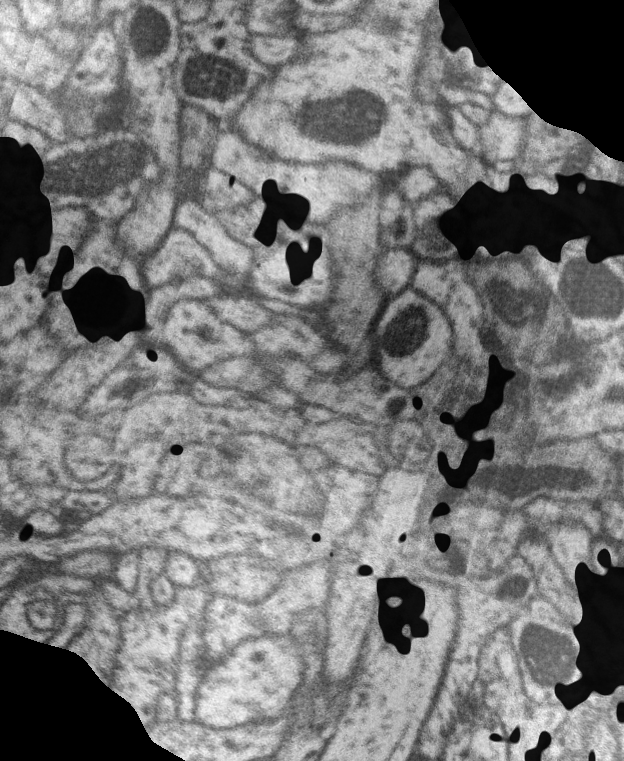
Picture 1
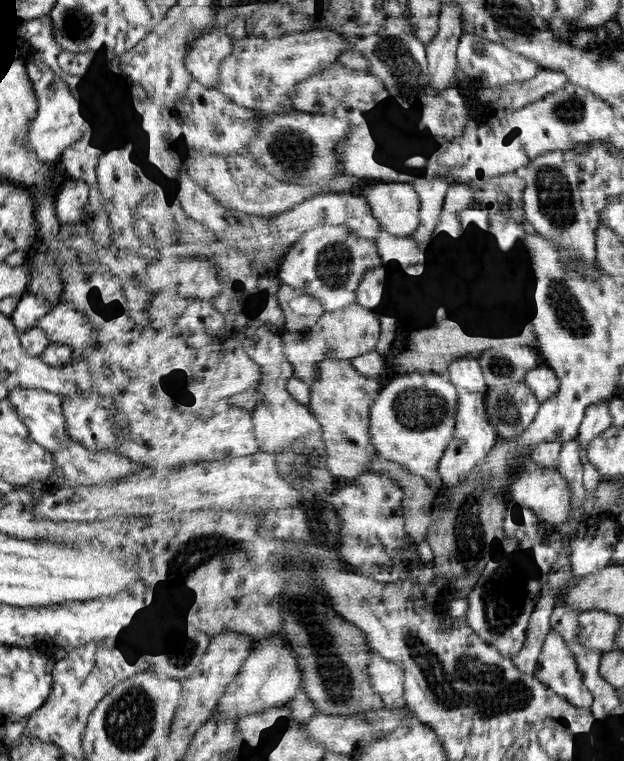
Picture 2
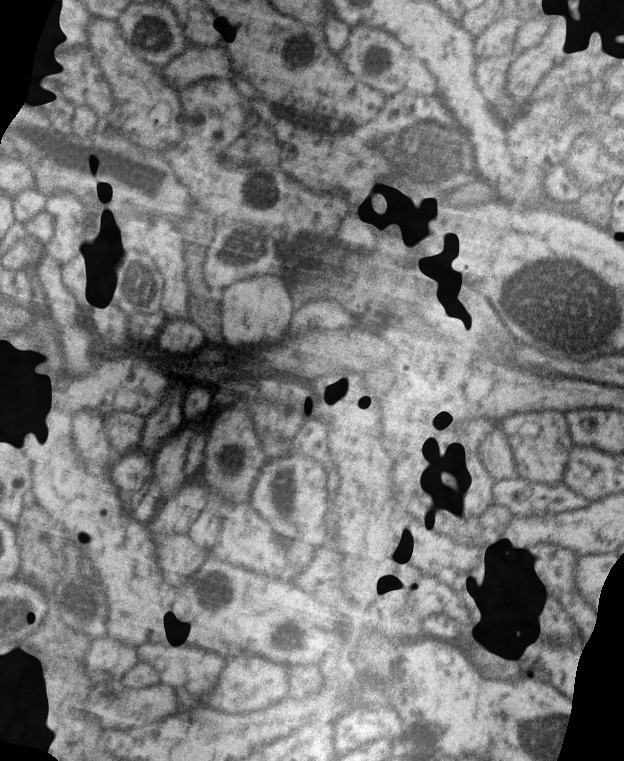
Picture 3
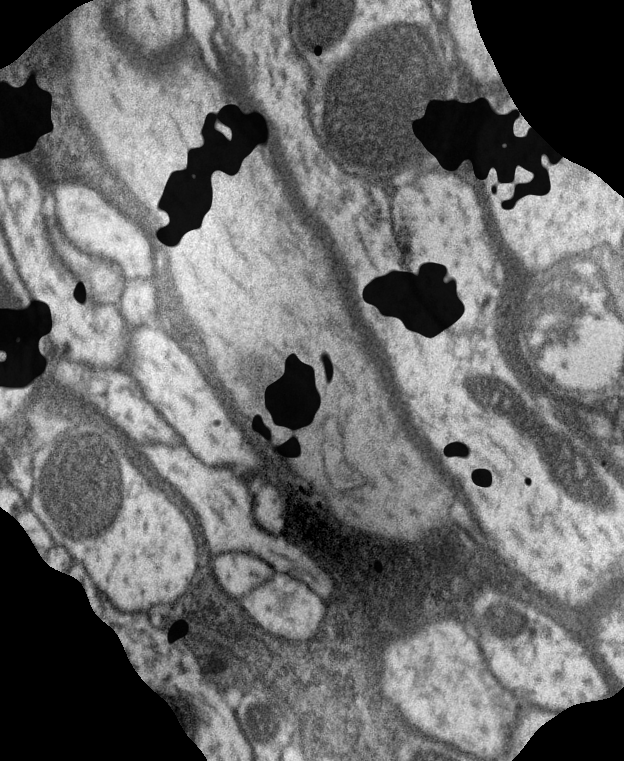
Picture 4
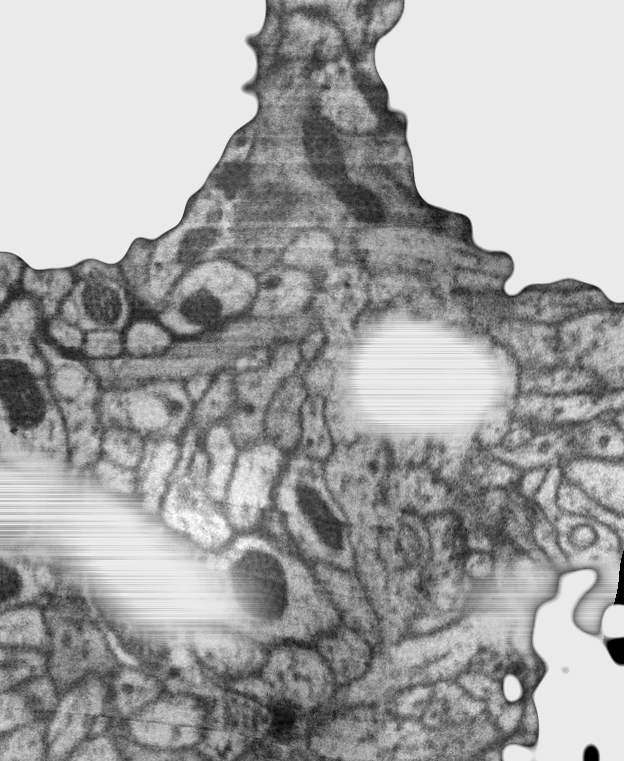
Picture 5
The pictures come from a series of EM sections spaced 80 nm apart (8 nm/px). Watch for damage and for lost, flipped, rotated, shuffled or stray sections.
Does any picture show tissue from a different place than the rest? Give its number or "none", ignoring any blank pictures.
4

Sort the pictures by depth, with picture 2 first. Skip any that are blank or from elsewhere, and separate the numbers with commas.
2, 1, 5, 3

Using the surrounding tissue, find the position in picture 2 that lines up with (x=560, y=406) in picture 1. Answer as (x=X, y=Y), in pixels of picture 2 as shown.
(x=402, y=617)

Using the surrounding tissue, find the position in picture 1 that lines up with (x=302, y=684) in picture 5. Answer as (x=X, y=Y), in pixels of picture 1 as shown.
(x=2, y=313)

